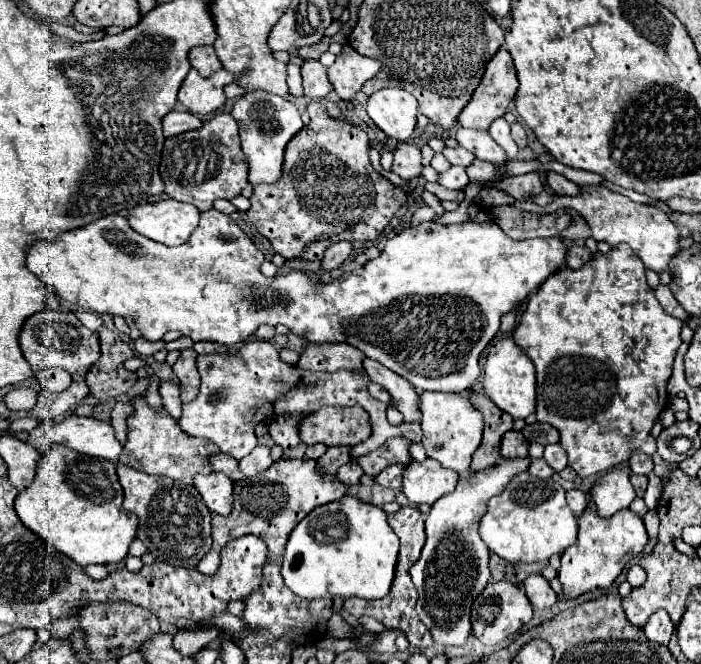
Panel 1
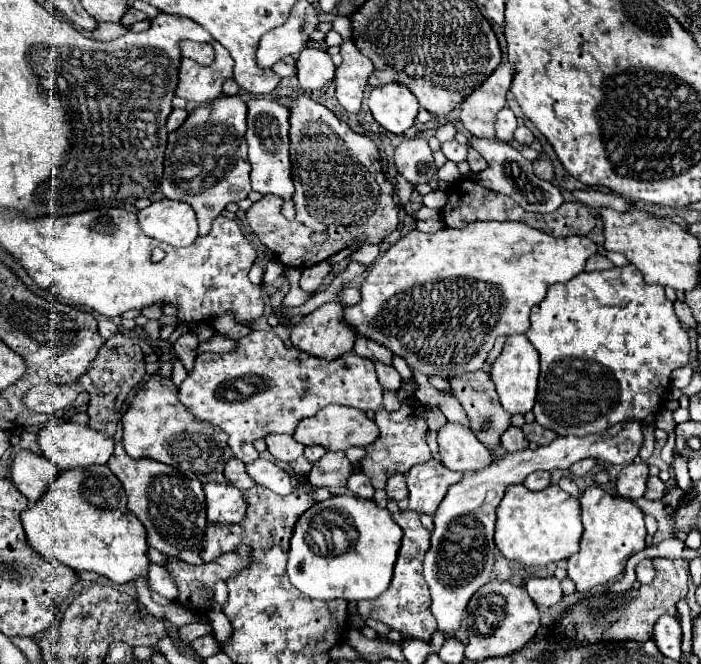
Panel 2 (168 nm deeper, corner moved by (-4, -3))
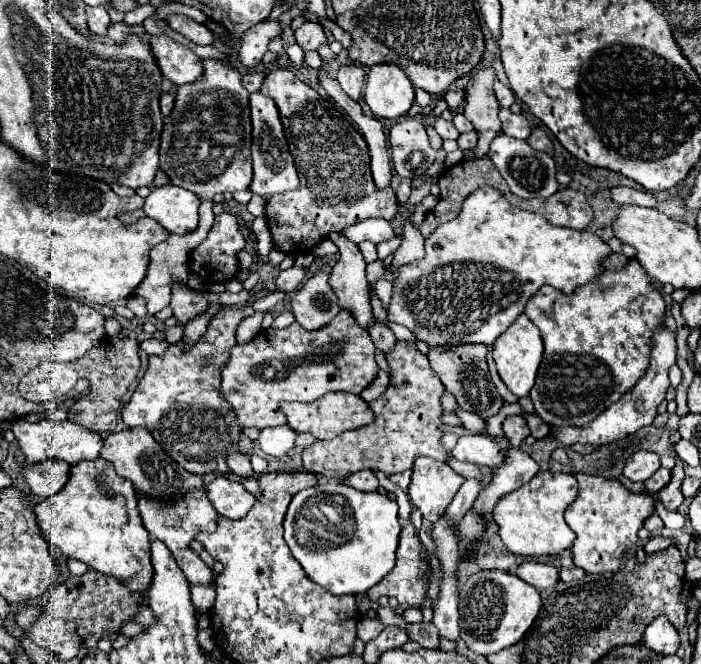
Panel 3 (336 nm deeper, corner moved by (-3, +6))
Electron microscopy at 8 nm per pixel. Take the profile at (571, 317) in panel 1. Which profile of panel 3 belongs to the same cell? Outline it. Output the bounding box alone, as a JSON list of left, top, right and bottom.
[524,260,666,426]

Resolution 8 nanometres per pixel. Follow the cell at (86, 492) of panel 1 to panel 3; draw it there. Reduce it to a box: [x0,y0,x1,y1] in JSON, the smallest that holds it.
[34,458,152,592]

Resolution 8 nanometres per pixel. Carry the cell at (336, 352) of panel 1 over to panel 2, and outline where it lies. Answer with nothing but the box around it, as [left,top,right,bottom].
[291,303,355,361]

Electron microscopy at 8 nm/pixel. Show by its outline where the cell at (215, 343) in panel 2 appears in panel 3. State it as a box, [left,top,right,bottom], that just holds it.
[122,308,252,474]

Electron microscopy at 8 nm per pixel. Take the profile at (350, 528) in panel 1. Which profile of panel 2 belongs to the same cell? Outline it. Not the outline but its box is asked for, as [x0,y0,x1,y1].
[287,495,403,601]

